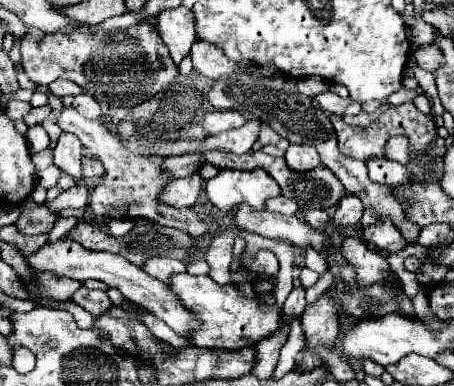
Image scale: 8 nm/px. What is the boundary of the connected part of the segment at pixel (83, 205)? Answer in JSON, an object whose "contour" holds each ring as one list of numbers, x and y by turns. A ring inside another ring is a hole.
{"contour":[[75,184,71,186,69,190,63,190,55,200,51,202,45,202,51,210,55,212,61,212,63,208,69,212,69,210,85,210,87,208,89,190,85,184]]}

